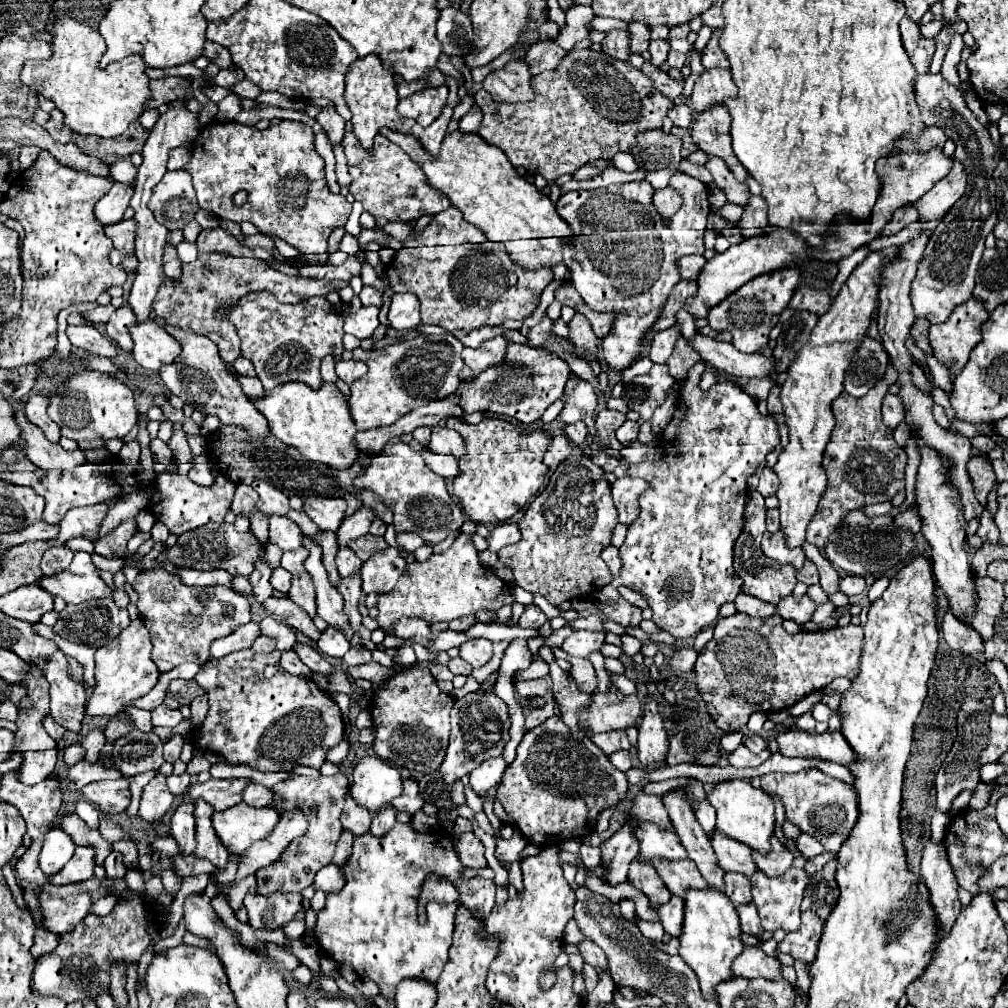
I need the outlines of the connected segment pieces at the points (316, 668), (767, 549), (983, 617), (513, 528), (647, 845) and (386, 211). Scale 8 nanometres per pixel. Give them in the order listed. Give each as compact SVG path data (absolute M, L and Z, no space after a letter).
M298 642L294 650L296 650L296 654L300 656L300 660L302 660L312 672L320 672L320 674L324 674L324 676L330 676L330 674L334 672L332 662L324 660L324 658L310 646L310 644L302 644L302 642Z
M766 532L762 536L762 552L778 564L792 564L796 570L800 570L804 560L806 560L806 556L800 548L794 548L794 550L786 548L782 532L774 532L774 534Z
M988 576L974 578L974 590L978 598L976 598L976 612L970 620L970 626L978 630L984 640L988 640L994 636L994 620L1004 602L1004 590L1000 582Z
M506 522L506 524L498 524L492 528L492 532L488 534L488 544L492 552L498 552L500 548L508 546L508 544L516 544L520 540L520 528L516 522Z
M640 822L634 830L640 842L640 856L652 860L654 856L662 856L668 860L686 858L684 846L678 842L678 834L674 830L660 830L654 822Z
M348 130L342 140L342 146L344 146L348 166L358 166L362 170L360 178L356 178L350 184L350 194L358 202L362 202L364 210L370 212L374 218L380 216L390 222L412 218L412 222L416 222L420 216L426 216L426 214L434 216L434 214L438 214L438 210L442 212L450 206L450 202L446 202L446 198L442 198L442 194L438 194L438 190L430 190L430 186L426 186L426 178L422 178L422 174L420 174L422 170L418 170L418 166L414 166L414 162L408 158L408 154L404 154L398 146L394 146L382 134L374 136L372 150L364 150L360 140L352 134L352 130Z

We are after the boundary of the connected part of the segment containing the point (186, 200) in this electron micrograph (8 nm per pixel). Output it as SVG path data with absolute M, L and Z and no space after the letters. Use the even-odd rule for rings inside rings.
M186 170L166 172L164 178L154 186L148 208L170 232L182 230L188 222L192 222L194 214L198 212L198 202L194 198L190 174Z

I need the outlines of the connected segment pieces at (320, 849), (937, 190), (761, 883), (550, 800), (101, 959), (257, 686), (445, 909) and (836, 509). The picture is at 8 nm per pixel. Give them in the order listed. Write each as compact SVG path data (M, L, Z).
M342 772L334 776L292 776L288 780L282 780L272 786L276 794L282 794L286 798L286 806L274 806L280 814L286 810L302 808L306 820L308 820L308 832L300 838L296 838L282 854L282 862L274 862L270 866L264 866L256 872L258 880L258 894L270 896L274 892L302 892L308 888L316 876L316 872L332 862L336 842L342 834L342 824L340 824L340 814L344 810L344 800L348 792L348 780Z
M954 158L950 172L934 184L928 194L924 194L918 202L914 202L920 220L938 220L942 218L964 194L966 190L966 170L960 160Z
M788 868L784 874L776 878L768 878L762 872L754 872L750 876L750 886L752 886L752 902L758 908L758 916L762 920L764 930L784 930L784 932L794 932L800 926L800 902L804 888L808 886L810 876L802 868Z
M552 716L528 734L524 734L516 760L506 768L498 786L498 802L508 816L516 820L516 828L536 846L560 846L568 838L582 838L594 832L596 816L612 806L626 800L628 780L626 774L616 770L608 756L602 754L586 732L572 732L560 718Z
M138 894L130 898L130 902L118 902L104 918L88 914L72 932L60 936L60 944L52 952L42 954L36 960L32 990L42 996L58 996L64 1002L82 1002L86 996L96 998L102 990L108 990L112 962L130 964L148 948L152 938L146 932L146 914L146 906L140 902Z
M242 650L220 660L210 658L204 664L194 680L208 692L210 710L204 724L194 732L192 742L204 750L222 754L232 764L248 764L260 772L280 772L296 766L310 766L318 770L326 760L326 750L344 738L342 714L330 694L320 690L310 678L292 676L282 668L278 668L272 678L264 678L264 668L268 664L278 666L278 652L256 654L252 650Z
M396 824L394 830L382 838L374 838L372 834L364 834L354 838L354 850L346 864L342 866L344 874L344 888L340 892L326 894L326 906L318 912L318 922L314 928L314 936L320 944L320 948L336 962L340 964L350 964L356 974L362 980L374 980L380 986L382 996L394 998L396 984L402 978L426 978L430 982L438 980L438 974L442 972L446 958L448 958L448 948L452 942L452 930L454 930L454 912L456 904L436 904L428 902L426 904L426 924L418 922L416 914L416 902L422 890L422 880L428 878L430 874L442 876L450 880L458 894L462 906L466 906L476 918L486 920L486 914L490 914L494 906L494 894L496 894L496 884L494 880L486 878L472 878L468 882L460 880L460 872L464 866L458 862L458 856L454 854L452 848L442 848L438 838L432 836L428 838L426 834L420 836L420 832L412 830L410 824Z
M888 364L885 374L866 396L852 398L850 394L842 392L832 402L836 428L832 430L830 442L824 452L824 470L828 476L828 486L806 534L806 542L814 544L816 548L824 546L826 538L830 538L830 534L838 528L838 522L842 522L842 518L850 510L892 500L896 492L904 490L906 452L896 444L892 432L880 416L880 406L888 392L888 386L897 379L897 371Z

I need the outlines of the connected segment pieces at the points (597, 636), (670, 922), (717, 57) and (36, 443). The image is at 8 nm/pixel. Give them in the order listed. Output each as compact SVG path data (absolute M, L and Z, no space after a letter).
M574 630L564 640L564 652L586 658L590 652L600 650L602 644L604 644L604 632L600 630Z
M672 896L666 904L652 908L670 936L678 936L682 932L682 914L684 914L684 900L680 896Z
M714 30L712 32L712 38L710 42L706 44L704 48L704 54L702 54L702 64L704 68L718 68L722 64L722 52L718 48L718 38L720 38L722 30Z
M16 410L14 420L22 432L22 440L24 440L22 452L34 466L42 470L50 470L50 468L74 468L86 462L82 450L68 452L60 444L48 442L46 436L24 416L24 410Z

